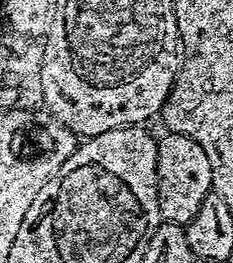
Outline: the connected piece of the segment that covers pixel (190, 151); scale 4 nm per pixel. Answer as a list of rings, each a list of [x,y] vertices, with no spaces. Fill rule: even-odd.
[[[165,133],[165,138],[159,139],[156,147],[156,187],[160,197],[160,216],[166,222],[178,222],[186,224],[202,208],[204,198],[212,190],[212,169],[210,160],[202,148],[194,140],[190,140],[181,134]]]

